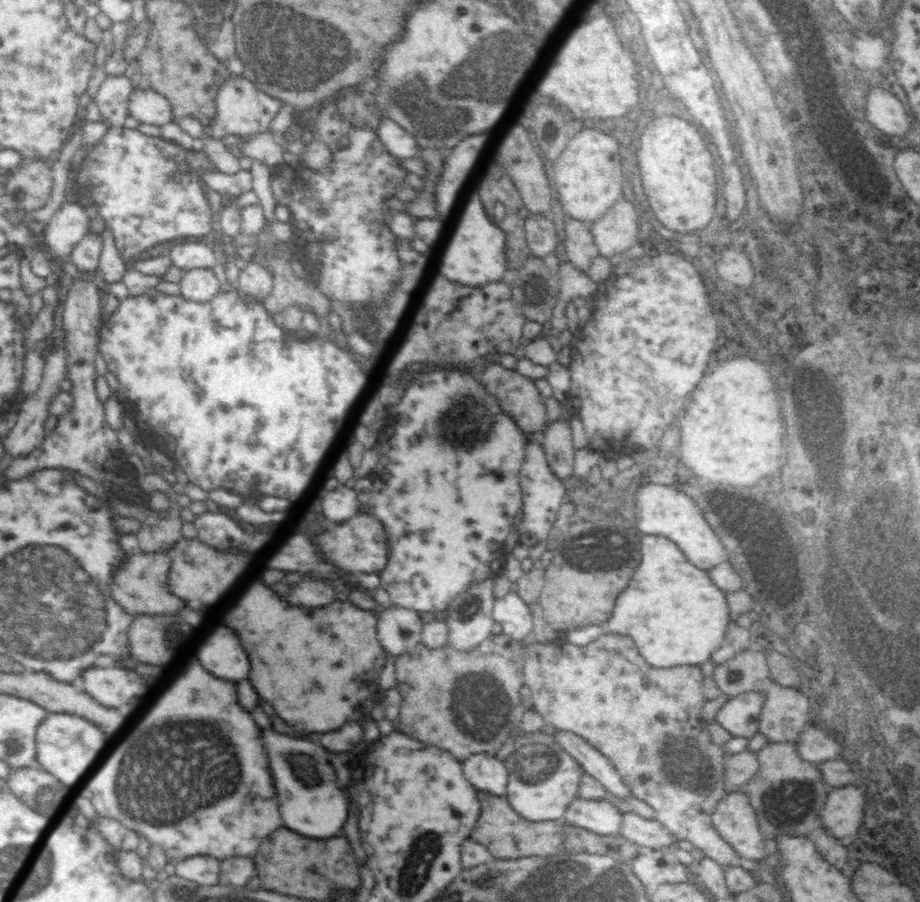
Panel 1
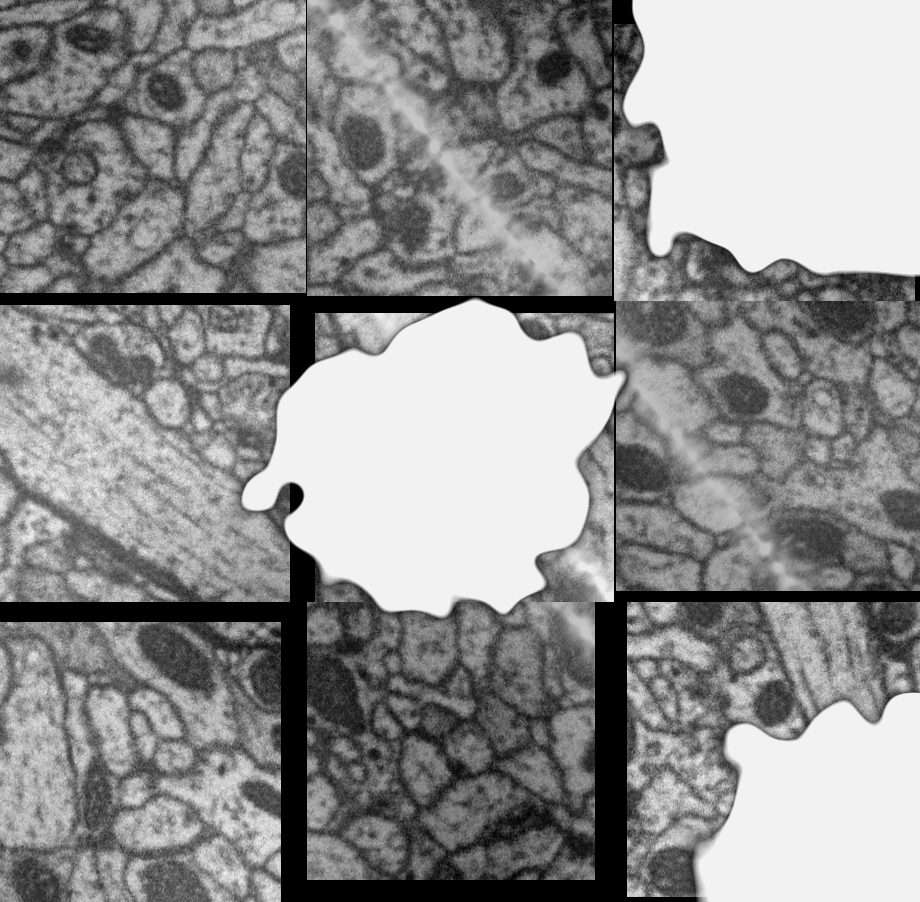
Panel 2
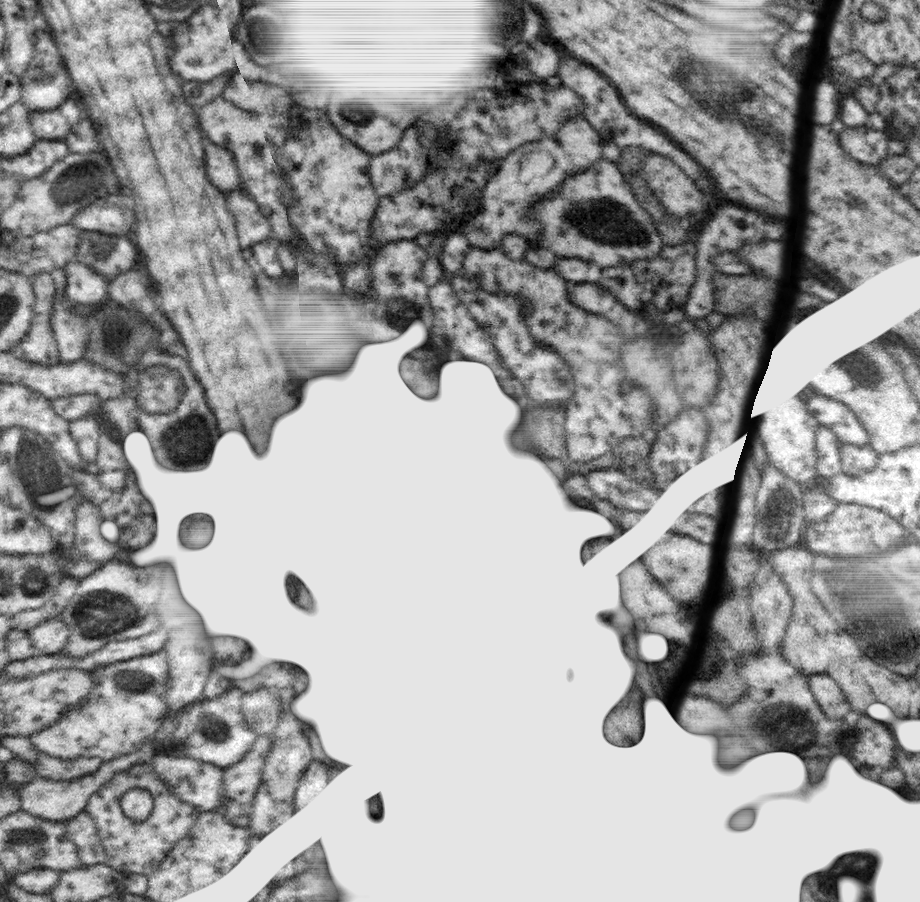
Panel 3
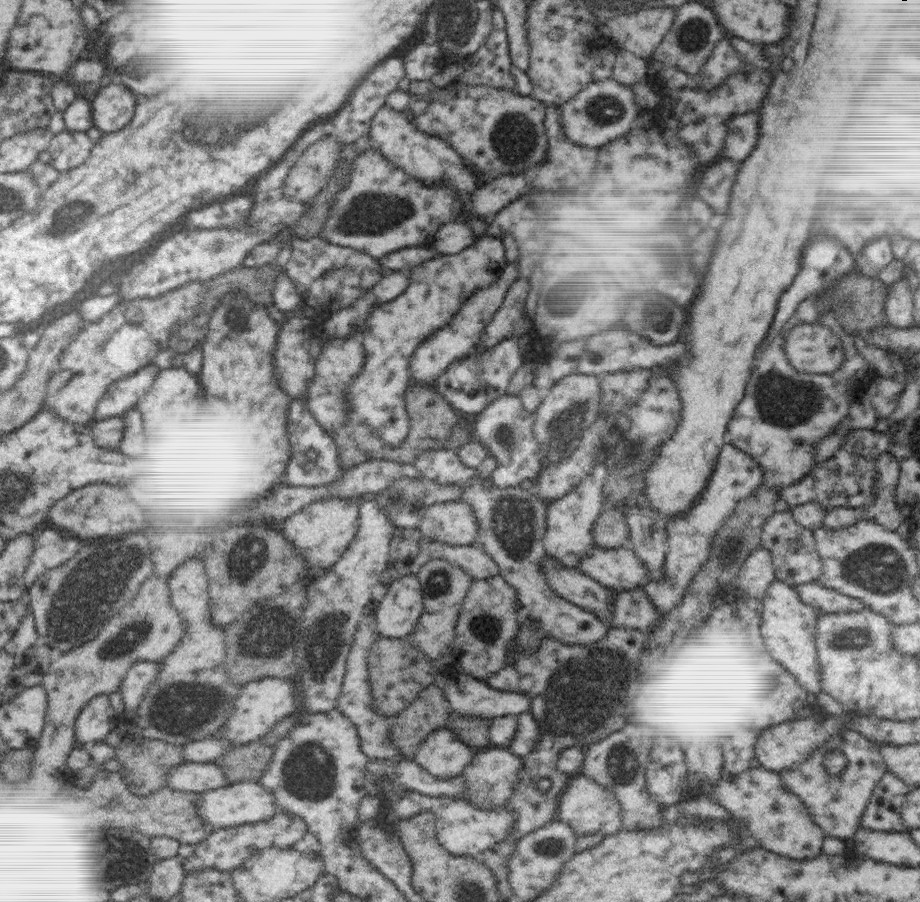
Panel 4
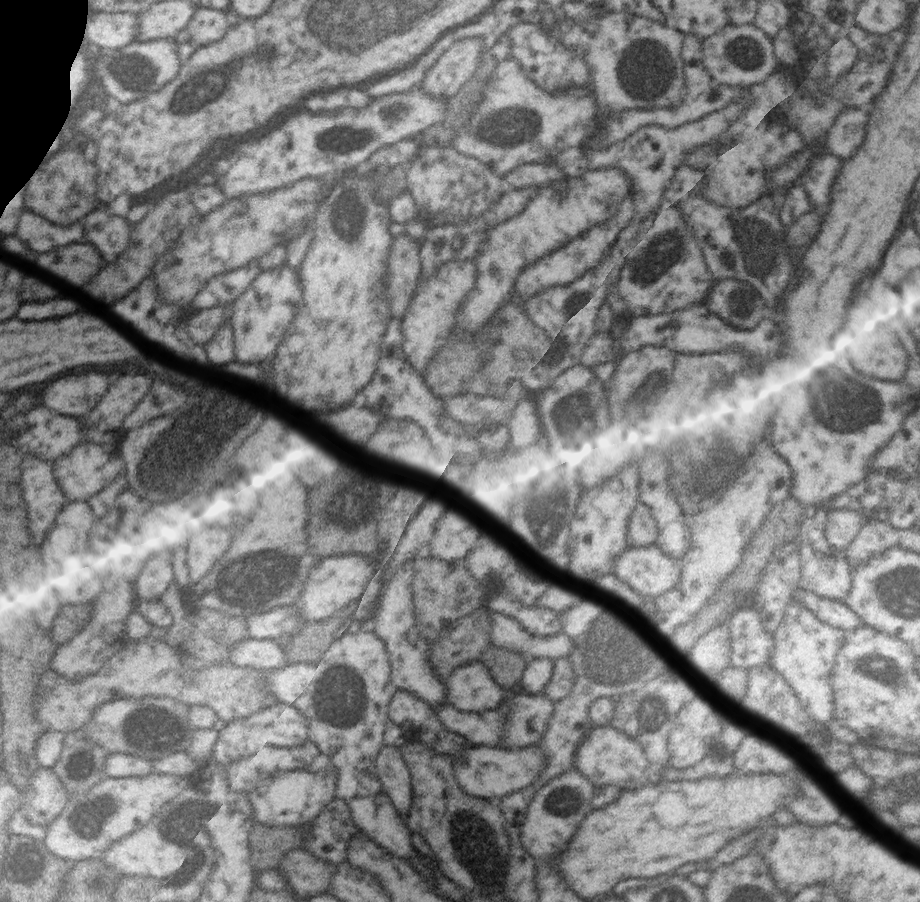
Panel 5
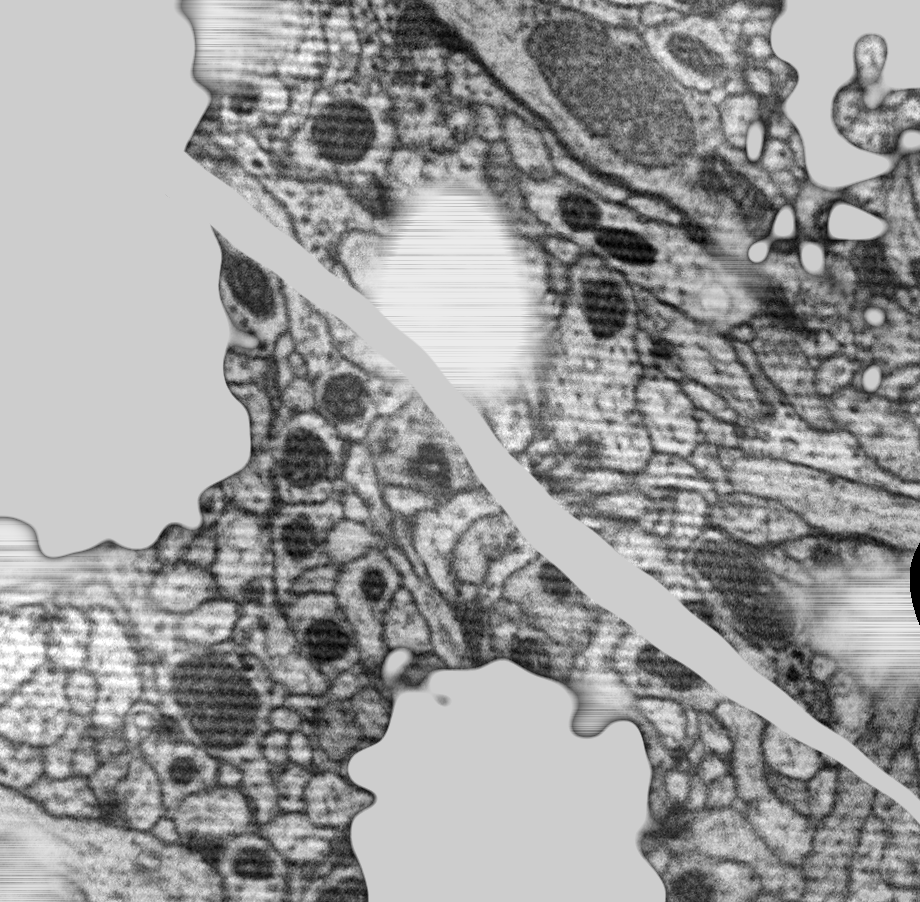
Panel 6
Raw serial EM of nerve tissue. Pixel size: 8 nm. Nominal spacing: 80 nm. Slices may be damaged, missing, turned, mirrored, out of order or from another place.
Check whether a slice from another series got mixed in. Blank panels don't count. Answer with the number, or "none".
1

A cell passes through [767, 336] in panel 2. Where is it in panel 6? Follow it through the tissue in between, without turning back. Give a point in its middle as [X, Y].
[669, 719]

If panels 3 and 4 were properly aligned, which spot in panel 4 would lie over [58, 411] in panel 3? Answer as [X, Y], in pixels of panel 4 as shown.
[912, 369]

